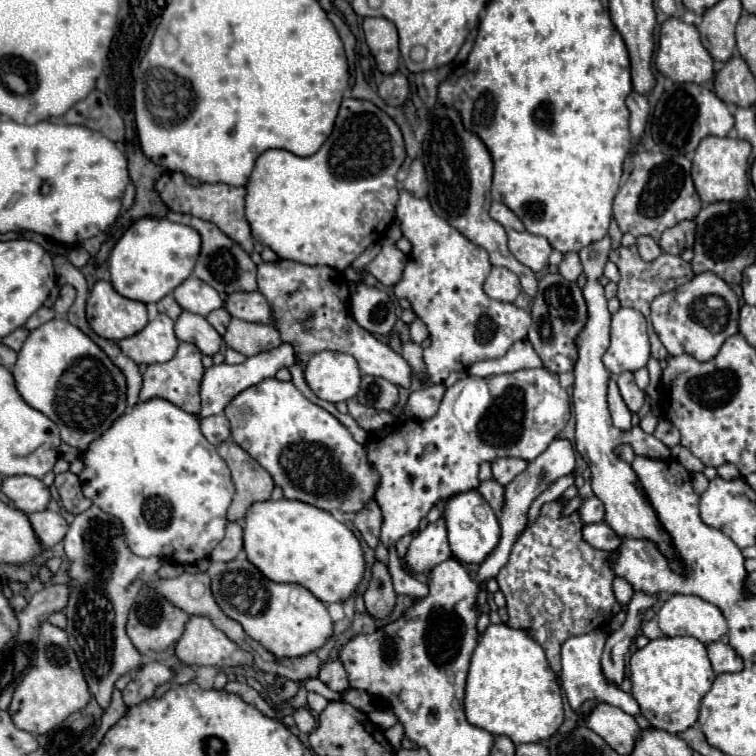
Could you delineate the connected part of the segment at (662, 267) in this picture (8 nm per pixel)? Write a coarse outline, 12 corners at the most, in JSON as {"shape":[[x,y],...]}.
{"shape":[[618,247],[610,261],[620,271],[620,305],[650,319],[660,293],[694,277],[690,263],[662,253],[640,259],[636,247]]}

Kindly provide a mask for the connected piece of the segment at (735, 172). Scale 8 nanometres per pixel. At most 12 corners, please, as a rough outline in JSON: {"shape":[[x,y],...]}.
{"shape":[[704,137],[692,159],[702,203],[748,193],[750,143]]}

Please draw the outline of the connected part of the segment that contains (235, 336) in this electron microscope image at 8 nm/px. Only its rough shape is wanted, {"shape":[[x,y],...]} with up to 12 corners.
{"shape":[[232,319],[224,345],[252,357],[280,347],[274,325]]}

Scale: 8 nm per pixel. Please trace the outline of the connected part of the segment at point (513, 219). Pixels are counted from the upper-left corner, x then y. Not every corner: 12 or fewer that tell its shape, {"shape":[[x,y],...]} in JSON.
{"shape":[[490,205],[490,217],[504,229],[522,231],[522,221],[504,205]]}

